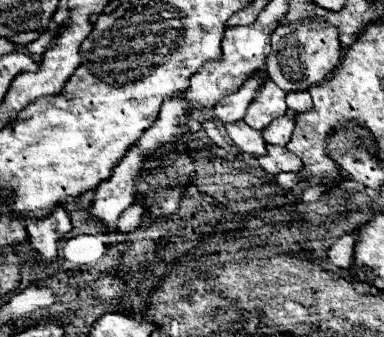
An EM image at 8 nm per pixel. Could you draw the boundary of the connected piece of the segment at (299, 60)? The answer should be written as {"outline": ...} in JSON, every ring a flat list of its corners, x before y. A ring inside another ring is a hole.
{"outline":[[320,18,308,20,300,26,280,24,272,34,272,52,266,58,266,72,284,92,308,90,334,72,340,62,340,52,342,48,336,28]]}

